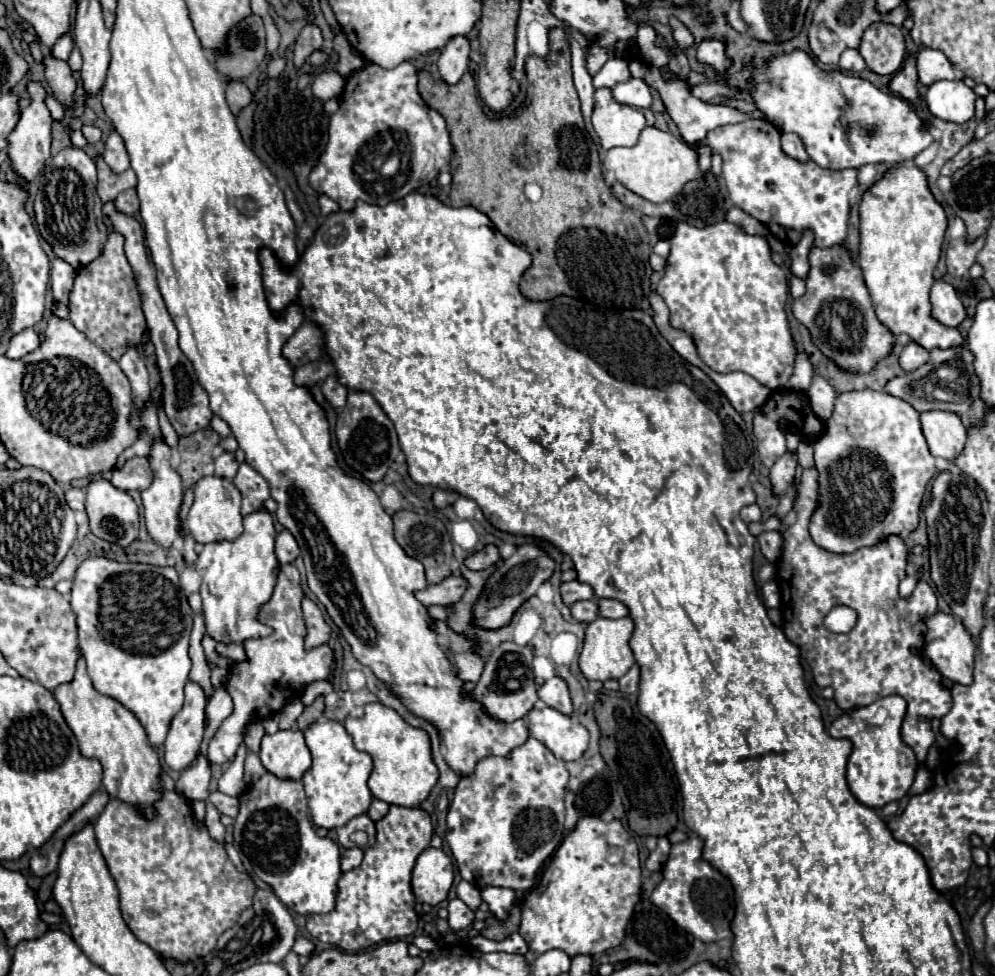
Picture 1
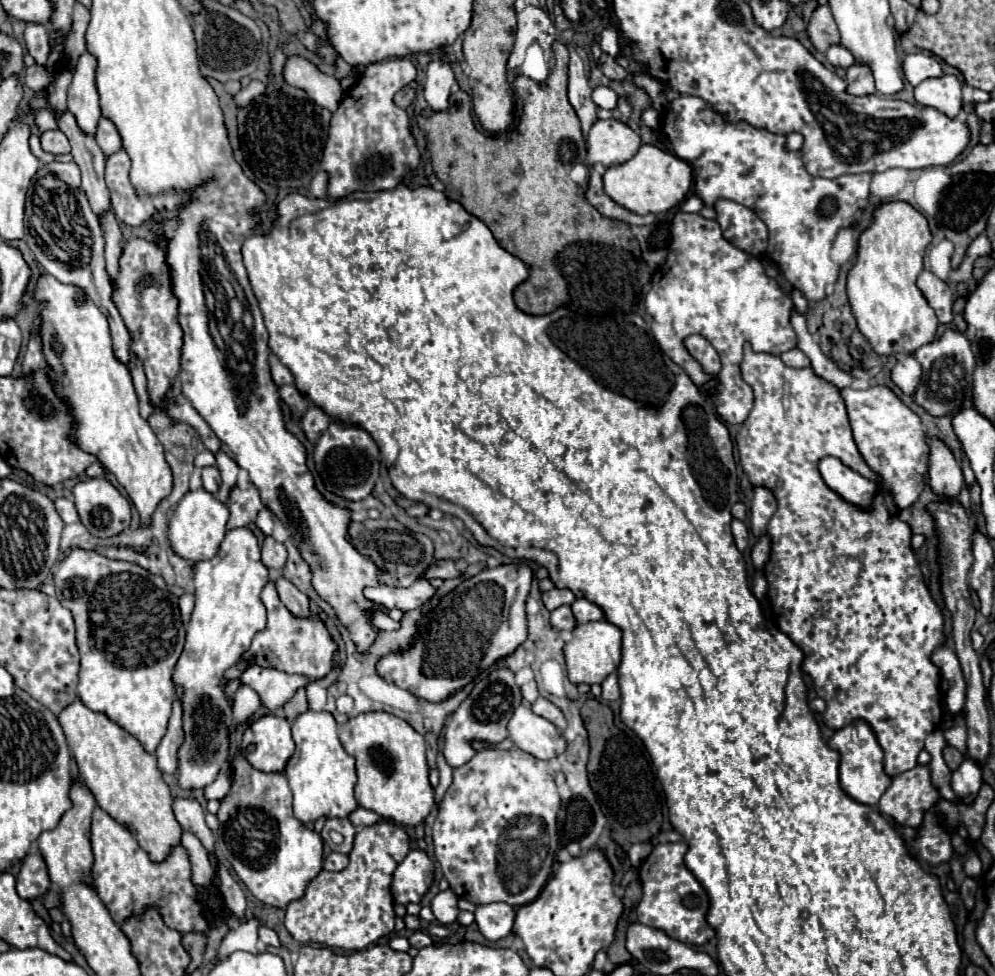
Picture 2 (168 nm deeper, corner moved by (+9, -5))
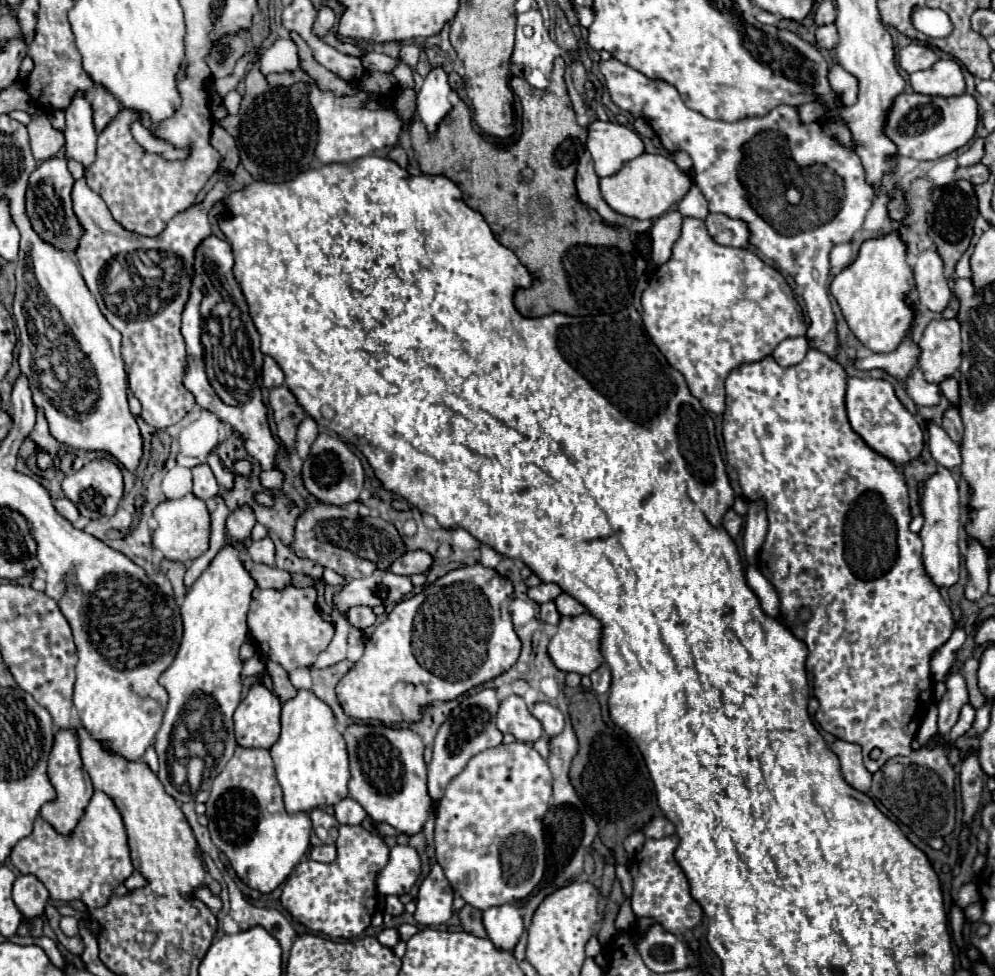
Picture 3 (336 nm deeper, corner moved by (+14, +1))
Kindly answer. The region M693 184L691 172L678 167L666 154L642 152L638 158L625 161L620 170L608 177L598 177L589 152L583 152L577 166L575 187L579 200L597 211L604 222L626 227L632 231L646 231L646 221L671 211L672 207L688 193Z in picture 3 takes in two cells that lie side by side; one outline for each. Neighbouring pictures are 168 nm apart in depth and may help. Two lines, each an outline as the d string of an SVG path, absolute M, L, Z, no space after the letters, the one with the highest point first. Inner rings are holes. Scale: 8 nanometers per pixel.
M583 152L575 175L575 187L579 200L587 207L591 207L591 210L597 211L604 222L610 225L638 231L638 235L640 231L646 231L646 221L638 221L638 219L617 213L604 201L600 192L599 180L600 177L596 175L590 153Z
M642 152L638 158L625 161L617 173L599 180L601 195L614 211L638 220L653 221L671 211L688 193L692 184L692 173L678 167L669 156L647 152Z

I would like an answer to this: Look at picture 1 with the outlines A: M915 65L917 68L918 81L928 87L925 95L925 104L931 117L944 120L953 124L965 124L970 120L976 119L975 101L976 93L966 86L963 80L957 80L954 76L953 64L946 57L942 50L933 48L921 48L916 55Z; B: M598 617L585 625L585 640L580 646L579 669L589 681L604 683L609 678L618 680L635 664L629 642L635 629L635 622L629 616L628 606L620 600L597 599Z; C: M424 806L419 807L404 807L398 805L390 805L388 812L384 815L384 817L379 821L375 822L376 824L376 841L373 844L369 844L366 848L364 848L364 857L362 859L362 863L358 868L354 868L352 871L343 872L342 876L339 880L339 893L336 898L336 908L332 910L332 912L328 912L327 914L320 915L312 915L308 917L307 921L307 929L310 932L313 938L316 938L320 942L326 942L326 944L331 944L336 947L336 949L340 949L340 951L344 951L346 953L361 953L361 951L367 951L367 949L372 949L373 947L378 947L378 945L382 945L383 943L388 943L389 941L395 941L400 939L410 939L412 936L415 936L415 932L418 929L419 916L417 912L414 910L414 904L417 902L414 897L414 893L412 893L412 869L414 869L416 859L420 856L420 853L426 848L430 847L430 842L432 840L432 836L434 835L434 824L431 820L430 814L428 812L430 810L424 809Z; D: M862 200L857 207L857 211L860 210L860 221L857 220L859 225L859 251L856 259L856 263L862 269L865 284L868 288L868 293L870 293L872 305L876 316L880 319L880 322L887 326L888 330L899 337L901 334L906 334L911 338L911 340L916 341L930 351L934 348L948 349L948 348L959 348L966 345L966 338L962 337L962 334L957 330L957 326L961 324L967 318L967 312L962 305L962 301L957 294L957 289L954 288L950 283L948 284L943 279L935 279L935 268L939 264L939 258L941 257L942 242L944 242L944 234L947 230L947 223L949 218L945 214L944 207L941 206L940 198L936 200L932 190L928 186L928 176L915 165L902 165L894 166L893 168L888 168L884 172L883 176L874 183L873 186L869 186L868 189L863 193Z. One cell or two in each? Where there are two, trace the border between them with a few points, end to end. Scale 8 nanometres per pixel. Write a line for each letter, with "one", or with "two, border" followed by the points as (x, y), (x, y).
A: two, border (956, 80), (940, 79), (927, 86)
B: two, border (599, 615), (611, 618), (628, 615)
C: one
D: two, border (935, 279), (928, 295), (931, 306), (930, 315), (940, 324), (956, 328)

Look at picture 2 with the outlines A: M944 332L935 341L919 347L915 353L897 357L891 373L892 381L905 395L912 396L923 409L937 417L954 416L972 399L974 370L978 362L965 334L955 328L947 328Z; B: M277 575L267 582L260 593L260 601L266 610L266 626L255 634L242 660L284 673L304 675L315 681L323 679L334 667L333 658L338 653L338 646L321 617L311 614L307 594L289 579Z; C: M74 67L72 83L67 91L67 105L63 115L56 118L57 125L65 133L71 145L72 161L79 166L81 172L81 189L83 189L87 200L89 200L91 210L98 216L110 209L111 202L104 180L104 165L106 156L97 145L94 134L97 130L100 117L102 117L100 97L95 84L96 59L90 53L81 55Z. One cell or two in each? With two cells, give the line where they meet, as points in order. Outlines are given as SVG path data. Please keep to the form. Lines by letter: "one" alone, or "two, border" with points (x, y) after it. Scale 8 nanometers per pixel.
A: two, border (911, 354), (921, 367), (920, 381), (914, 390), (914, 396)
B: two, border (273, 578), (273, 585), (278, 598), (293, 613), (297, 616), (306, 617), (312, 614)
C: two, border (68, 109), (78, 127), (83, 132), (93, 135)

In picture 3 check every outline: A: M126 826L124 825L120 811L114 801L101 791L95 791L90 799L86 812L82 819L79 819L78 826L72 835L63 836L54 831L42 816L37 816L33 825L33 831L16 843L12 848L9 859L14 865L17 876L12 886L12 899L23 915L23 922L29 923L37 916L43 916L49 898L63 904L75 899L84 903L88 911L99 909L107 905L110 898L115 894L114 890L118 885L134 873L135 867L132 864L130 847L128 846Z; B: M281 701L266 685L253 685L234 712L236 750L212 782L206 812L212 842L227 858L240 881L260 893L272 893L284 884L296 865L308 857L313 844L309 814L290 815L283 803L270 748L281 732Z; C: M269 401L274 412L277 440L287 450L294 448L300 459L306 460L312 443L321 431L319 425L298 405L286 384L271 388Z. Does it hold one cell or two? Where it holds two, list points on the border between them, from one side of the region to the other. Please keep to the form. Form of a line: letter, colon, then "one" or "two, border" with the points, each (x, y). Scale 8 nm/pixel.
A: two, border (17, 873), (33, 874), (45, 887), (50, 897)
B: two, border (237, 746), (248, 748), (260, 747), (268, 750)
C: two, border (306, 415), (297, 425), (294, 448)

